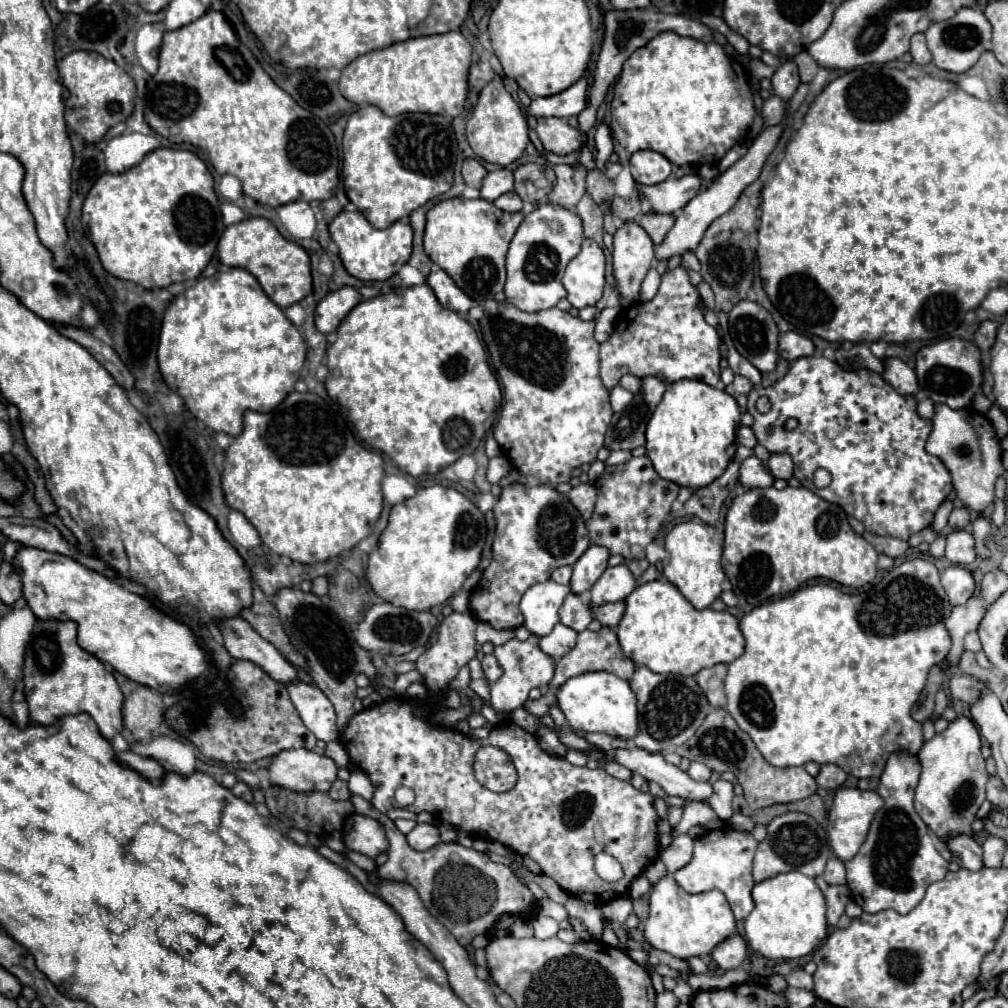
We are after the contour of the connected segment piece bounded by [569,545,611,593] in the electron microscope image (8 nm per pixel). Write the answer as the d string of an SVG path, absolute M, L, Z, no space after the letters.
M591 545L585 555L573 565L573 577L571 577L571 591L573 593L585 593L593 587L593 583L603 575L609 561L609 551L605 547Z

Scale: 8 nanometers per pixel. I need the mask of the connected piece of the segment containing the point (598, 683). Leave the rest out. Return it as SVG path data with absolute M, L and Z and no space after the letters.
M591 671L575 675L557 687L555 697L569 727L575 731L601 731L623 739L633 739L637 735L637 699L629 683L613 673Z

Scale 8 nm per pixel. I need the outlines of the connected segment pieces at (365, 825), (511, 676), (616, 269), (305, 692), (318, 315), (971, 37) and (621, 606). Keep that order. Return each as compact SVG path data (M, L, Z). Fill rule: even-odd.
M349 815L343 825L343 841L347 849L363 853L367 857L377 857L379 853L387 851L389 843L385 837L385 829L375 819L363 815Z
M531 635L525 641L511 639L505 645L495 647L493 655L503 667L503 675L495 683L491 683L491 707L495 711L513 711L521 707L527 701L527 695L533 687L545 687L553 679L555 661L549 659L549 655L541 651L541 647L537 647L537 639L537 635Z
M625 221L613 235L613 273L621 305L633 305L639 299L639 287L655 257L655 245L645 229L635 221Z
M305 681L297 683L297 687L287 687L289 697L299 711L305 727L319 739L319 741L335 741L339 737L335 725L335 711L333 703L321 695L321 689L309 685Z
M341 287L327 293L327 297L323 297L315 309L315 327L323 335L335 333L343 317L359 303L359 299L361 295L353 287Z
M965 7L953 19L931 23L925 37L927 37L927 47L933 53L933 63L939 69L945 69L951 73L965 73L979 61L981 53L989 47L991 25L979 7Z
M617 601L617 603L607 603L599 609L593 611L595 617L601 621L601 625L609 625L609 627L617 627L621 621L621 615L625 613L625 601Z

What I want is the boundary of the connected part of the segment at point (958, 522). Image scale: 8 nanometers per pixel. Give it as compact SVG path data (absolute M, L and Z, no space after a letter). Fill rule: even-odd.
M955 507L953 509L953 513L951 513L951 517L949 517L949 525L953 527L953 529L963 529L963 527L967 527L971 523L971 515L969 515L969 509L967 507Z

